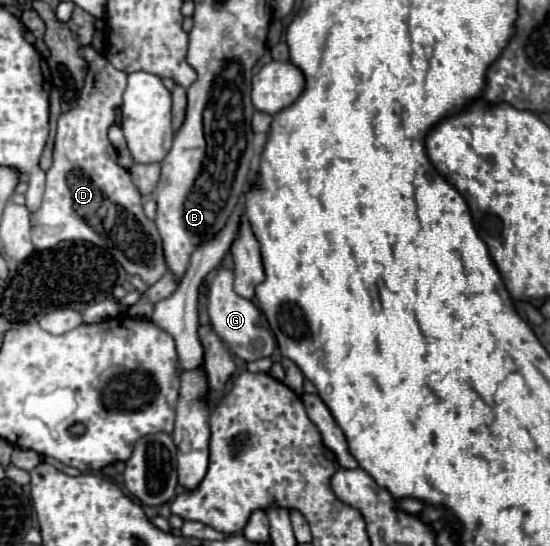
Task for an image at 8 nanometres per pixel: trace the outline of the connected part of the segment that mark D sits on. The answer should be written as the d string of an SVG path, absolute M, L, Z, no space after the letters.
M84 47L80 53L88 61L86 85L78 105L58 119L42 207L32 215L32 243L36 249L52 249L66 239L94 243L110 251L128 275L140 275L146 285L152 285L166 273L160 235L154 221L146 219L142 197L130 173L116 163L116 149L108 141L108 125L116 121L116 109L126 89L126 73L114 69L92 47Z

